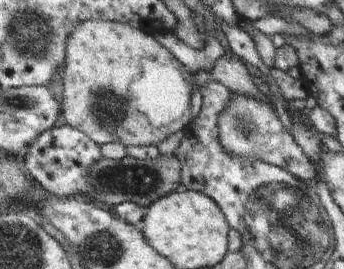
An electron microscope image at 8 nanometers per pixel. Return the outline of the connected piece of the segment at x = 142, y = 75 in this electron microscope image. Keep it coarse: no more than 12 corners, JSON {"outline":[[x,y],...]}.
{"outline":[[80,23],[61,123],[100,146],[188,126],[194,76],[152,33]]}

